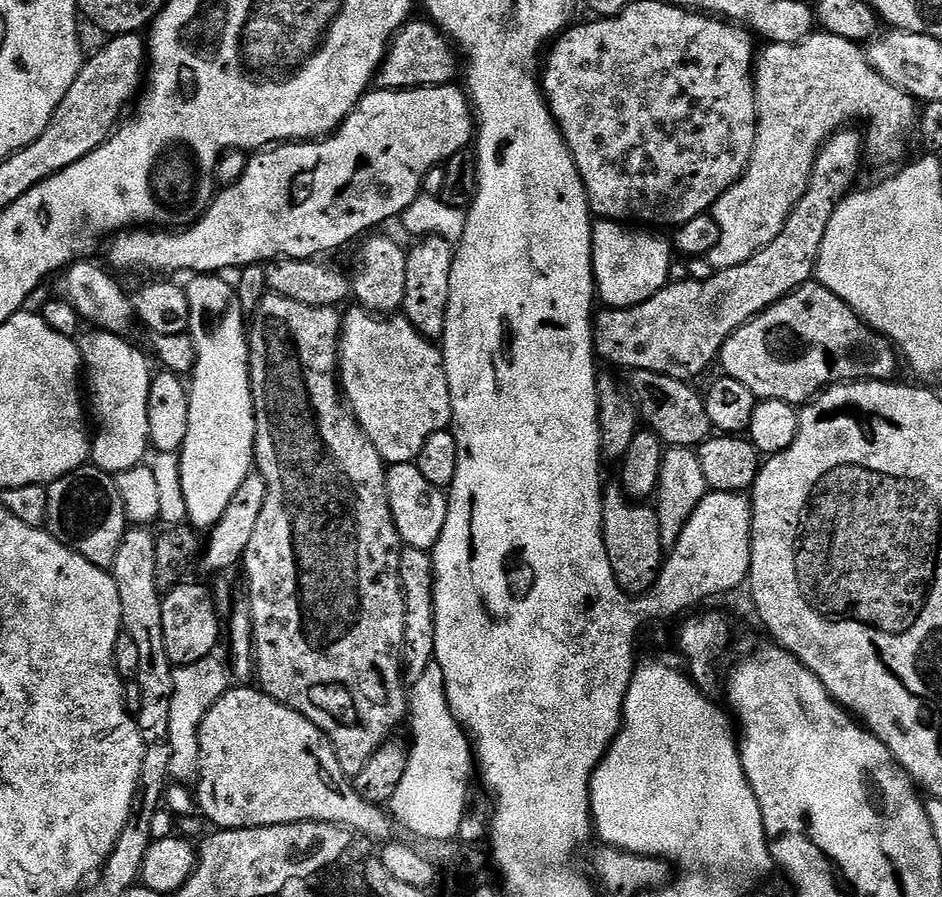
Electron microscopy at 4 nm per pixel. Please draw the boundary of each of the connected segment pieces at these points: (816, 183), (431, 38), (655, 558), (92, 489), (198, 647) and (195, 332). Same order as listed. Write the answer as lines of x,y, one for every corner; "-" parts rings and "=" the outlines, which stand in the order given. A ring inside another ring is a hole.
852,126
842,128
839,132
835,132
834,135
821,146
820,152
817,154
816,161
812,167
812,177
808,183
808,189
796,203
796,208
790,214
786,226
782,226
782,234
778,234
778,238
774,238
774,242
770,242
770,246
766,246
761,252
756,252
746,262
742,262
738,266
713,271
711,273
713,276
708,276
705,280
691,280
691,278
685,278
669,283
668,287
663,288
658,294
654,294
654,298
650,298
638,306
630,306
629,308
605,307
603,310
600,310
604,312
597,311
594,316
594,347
597,357
599,357
603,363
605,360
606,363
613,364
613,366
608,365
613,369
624,368
623,370
631,370
633,372
653,372
654,374
669,376
675,380
682,380
685,382
695,381
695,376
702,375
711,364
715,365
717,363
722,346
726,342
726,338
730,338
730,334
734,334
743,324
749,324
757,314
764,312
770,306
774,306
779,300
786,298
794,290
798,290
804,284
809,283
809,281
813,279
816,270
816,259
820,253
822,238
826,238
826,226
830,226
830,218
834,218
834,210
844,201
844,197
847,196
849,192
853,191
855,184
852,183
855,182
856,175
860,172
860,156
862,160
862,149
865,147
866,140
861,133
859,136
859,134
855,132
856,130
857,129
=
413,18
393,36
388,52
380,63
375,83
389,92
405,92
407,88
437,88
452,84
455,76
457,79
458,53
452,41
427,19
=
605,487
602,492
604,501
604,541
606,542
606,554
610,558
610,570
614,570
614,578
618,586
635,598
649,592
659,577
660,568
663,567
666,552
659,541
659,518
657,509
644,502
633,502
624,495
619,487
=
85,466
58,478
53,484
47,485
48,505
46,506
46,531
60,544
65,544
70,550
82,554
94,566
111,569
114,558
118,554
118,546
129,527
124,514
122,498
116,489
115,479
109,473
95,466
=
181,582
169,587
162,596
162,642
166,644
166,658
174,666
193,664
213,655
217,650
216,643
222,640
222,618
216,611
213,593
208,593
200,584
=
200,274
186,284
190,322
187,334
192,337
195,364
190,373
188,390
188,421
184,445
180,448
180,496
188,511
187,523
193,529
210,530
226,514
234,494
242,482
253,471
256,454
256,411
252,397
252,379
248,365
248,332
246,313
236,297
236,289
231,283
220,280
216,274

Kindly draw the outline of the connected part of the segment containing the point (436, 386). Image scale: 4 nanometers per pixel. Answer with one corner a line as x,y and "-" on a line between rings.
359,306
343,313
340,321
338,383
348,411
366,438
374,442
374,450
378,450
385,465
413,463
418,454
422,454
422,446
426,446
427,440
445,431
452,423
452,399
450,382
444,369
444,353
402,314
381,318

